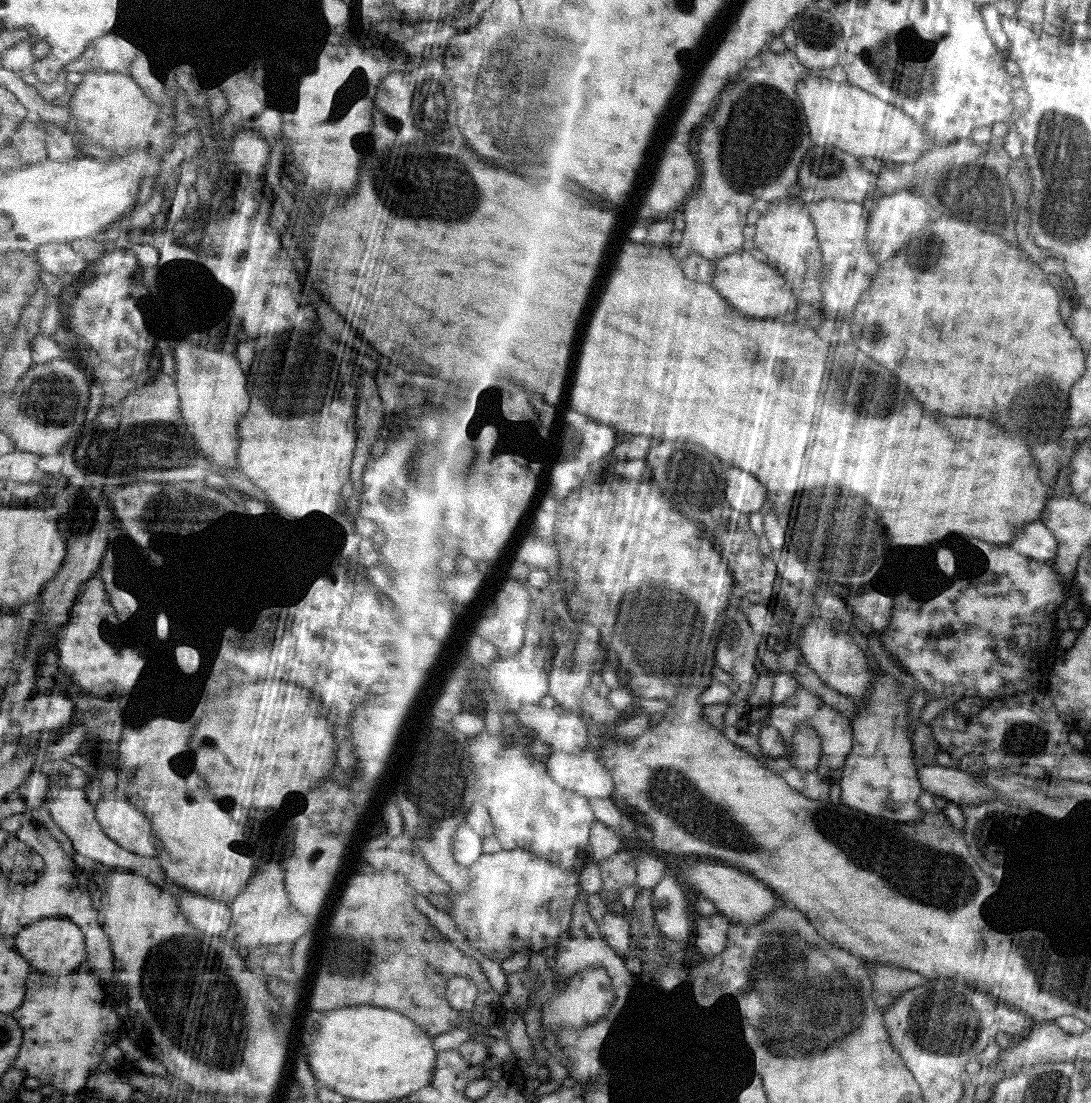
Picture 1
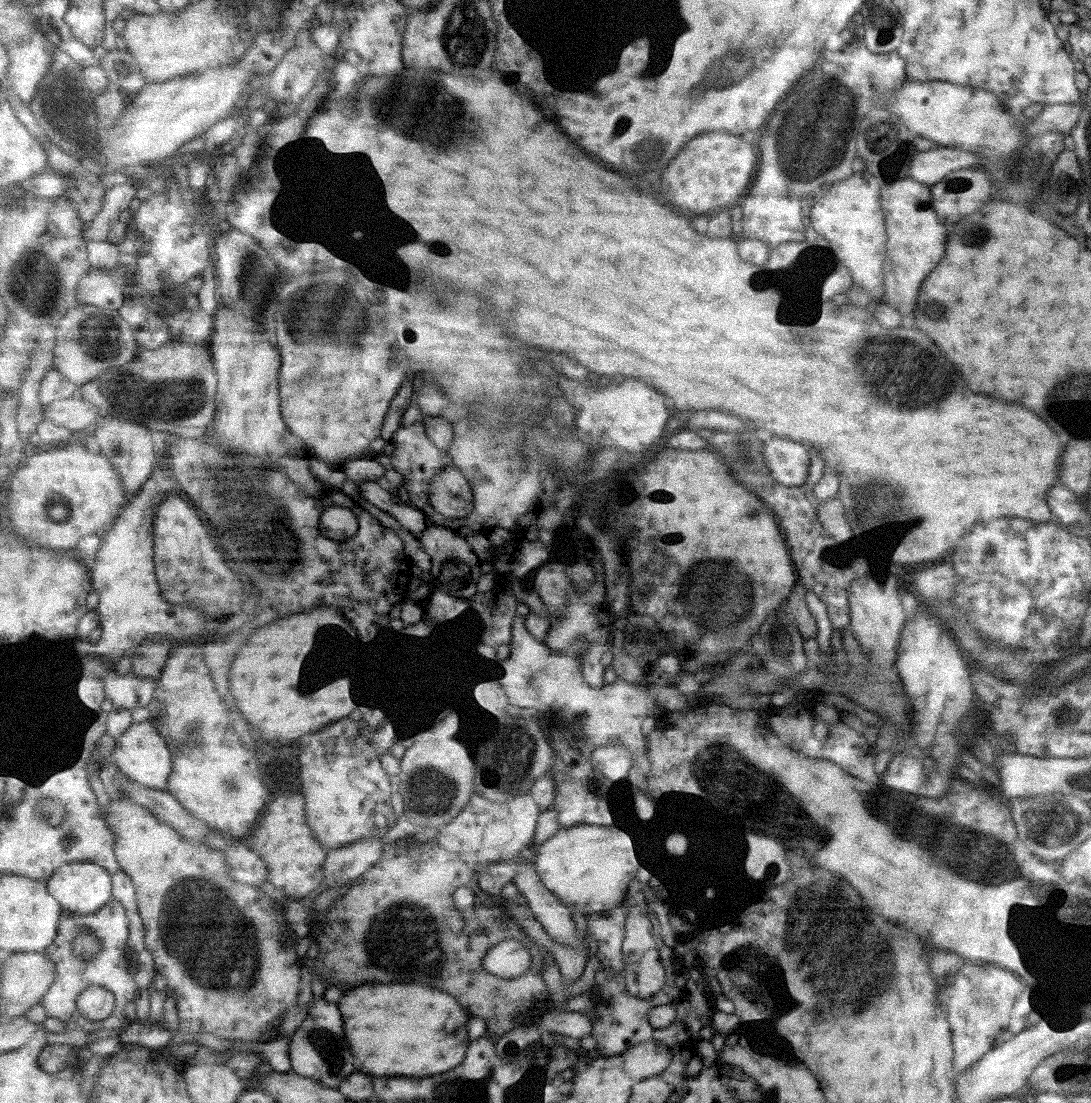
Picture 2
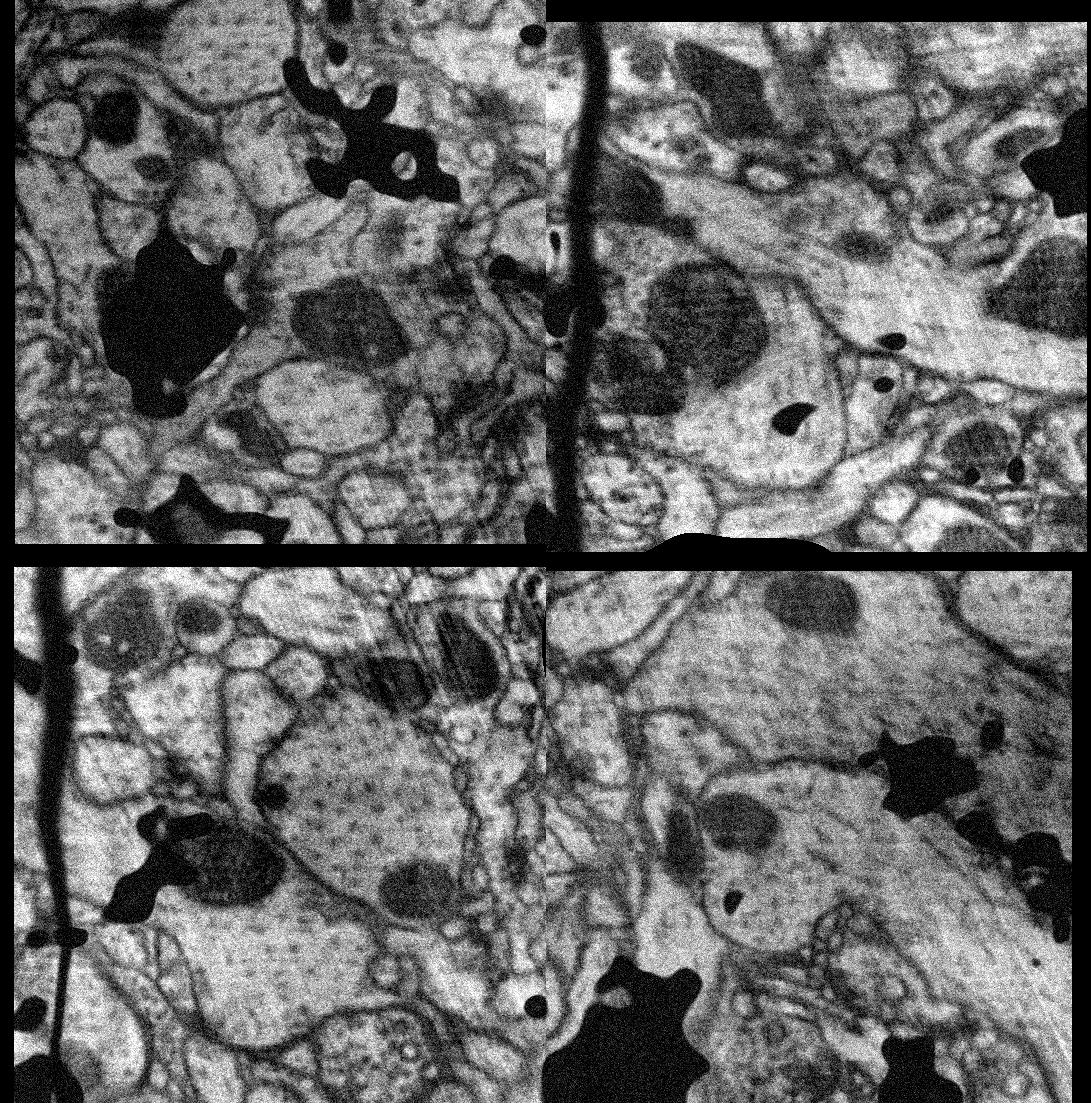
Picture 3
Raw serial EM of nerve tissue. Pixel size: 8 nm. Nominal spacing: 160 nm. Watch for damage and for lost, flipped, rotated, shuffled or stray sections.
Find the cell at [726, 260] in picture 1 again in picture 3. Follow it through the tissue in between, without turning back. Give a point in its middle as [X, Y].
[112, 769]

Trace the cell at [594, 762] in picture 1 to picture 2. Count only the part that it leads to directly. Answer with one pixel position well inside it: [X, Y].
[614, 760]

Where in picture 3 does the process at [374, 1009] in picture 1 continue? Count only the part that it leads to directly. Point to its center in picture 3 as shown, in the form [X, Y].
[319, 407]

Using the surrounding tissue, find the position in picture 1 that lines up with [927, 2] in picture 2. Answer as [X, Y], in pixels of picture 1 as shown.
[866, 19]

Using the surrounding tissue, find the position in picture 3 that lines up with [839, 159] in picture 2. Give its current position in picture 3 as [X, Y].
[158, 649]

